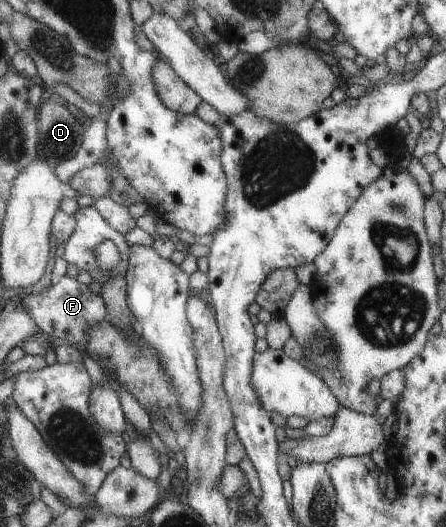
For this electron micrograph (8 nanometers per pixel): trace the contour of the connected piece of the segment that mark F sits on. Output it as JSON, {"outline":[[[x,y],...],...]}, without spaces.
{"outline":[[[73,270],[56,279],[47,291],[37,295],[21,295],[25,309],[33,316],[41,334],[49,334],[67,344],[84,346],[86,329],[99,322],[107,322],[108,307],[101,293],[93,293],[89,285],[77,281]]]}

